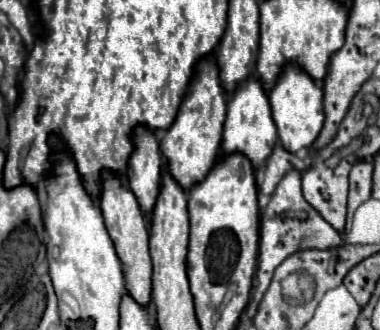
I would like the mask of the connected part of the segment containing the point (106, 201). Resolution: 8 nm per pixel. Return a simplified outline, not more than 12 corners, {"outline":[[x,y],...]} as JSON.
{"outline":[[102,173],[100,209],[126,293],[152,301],[148,225],[134,193]]}

